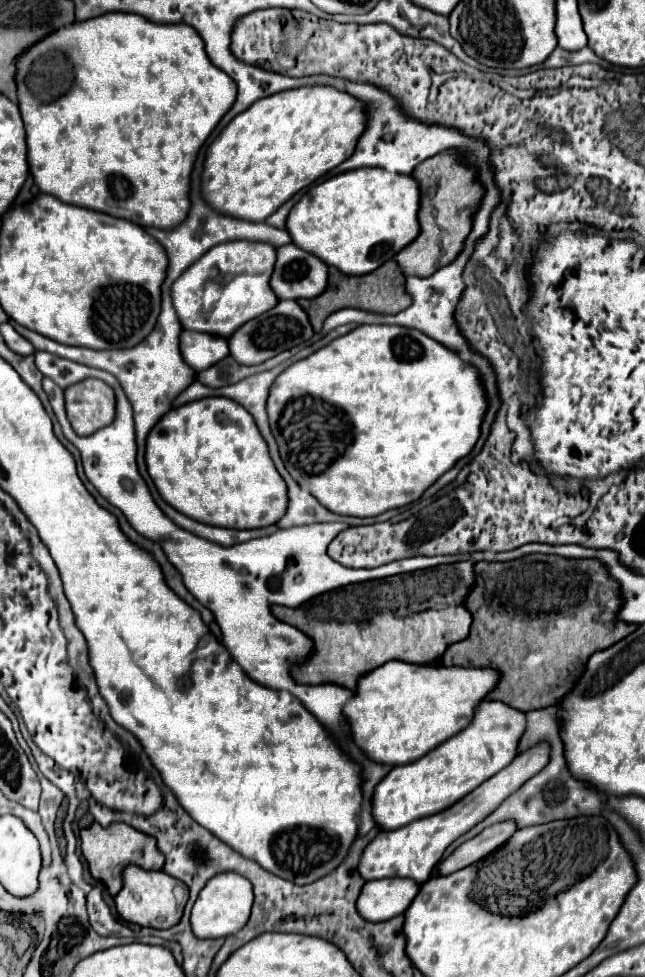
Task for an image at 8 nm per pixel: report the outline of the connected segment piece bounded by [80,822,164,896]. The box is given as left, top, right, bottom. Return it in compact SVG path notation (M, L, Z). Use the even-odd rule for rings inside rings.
M94 822L92 826L80 830L80 848L82 848L82 856L88 862L90 874L96 880L104 882L112 896L116 896L118 890L122 888L122 870L128 864L136 864L146 870L162 870L164 864L164 856L158 852L156 840L122 822L114 822L108 828L102 828L98 822Z

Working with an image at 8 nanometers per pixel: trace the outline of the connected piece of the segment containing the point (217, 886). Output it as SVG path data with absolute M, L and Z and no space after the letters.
M218 874L212 878L212 882L206 884L206 888L198 894L198 900L194 902L192 914L190 914L190 926L196 938L228 938L238 934L248 918L252 908L252 884L246 878L240 878L238 874Z

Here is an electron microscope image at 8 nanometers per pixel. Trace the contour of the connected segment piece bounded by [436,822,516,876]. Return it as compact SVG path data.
M500 822L500 824L490 826L488 830L484 830L476 838L460 844L446 860L438 862L436 872L440 876L448 876L448 874L452 874L456 870L466 868L468 864L478 862L480 858L484 858L490 852L494 852L496 848L500 848L510 838L512 832L516 832L514 822Z

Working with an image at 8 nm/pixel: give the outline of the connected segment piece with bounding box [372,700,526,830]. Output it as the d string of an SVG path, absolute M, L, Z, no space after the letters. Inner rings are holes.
M482 700L476 706L470 726L454 734L416 762L394 766L374 788L372 818L382 830L402 828L418 818L450 808L484 780L506 768L516 756L518 740L524 732L524 712L504 702Z

